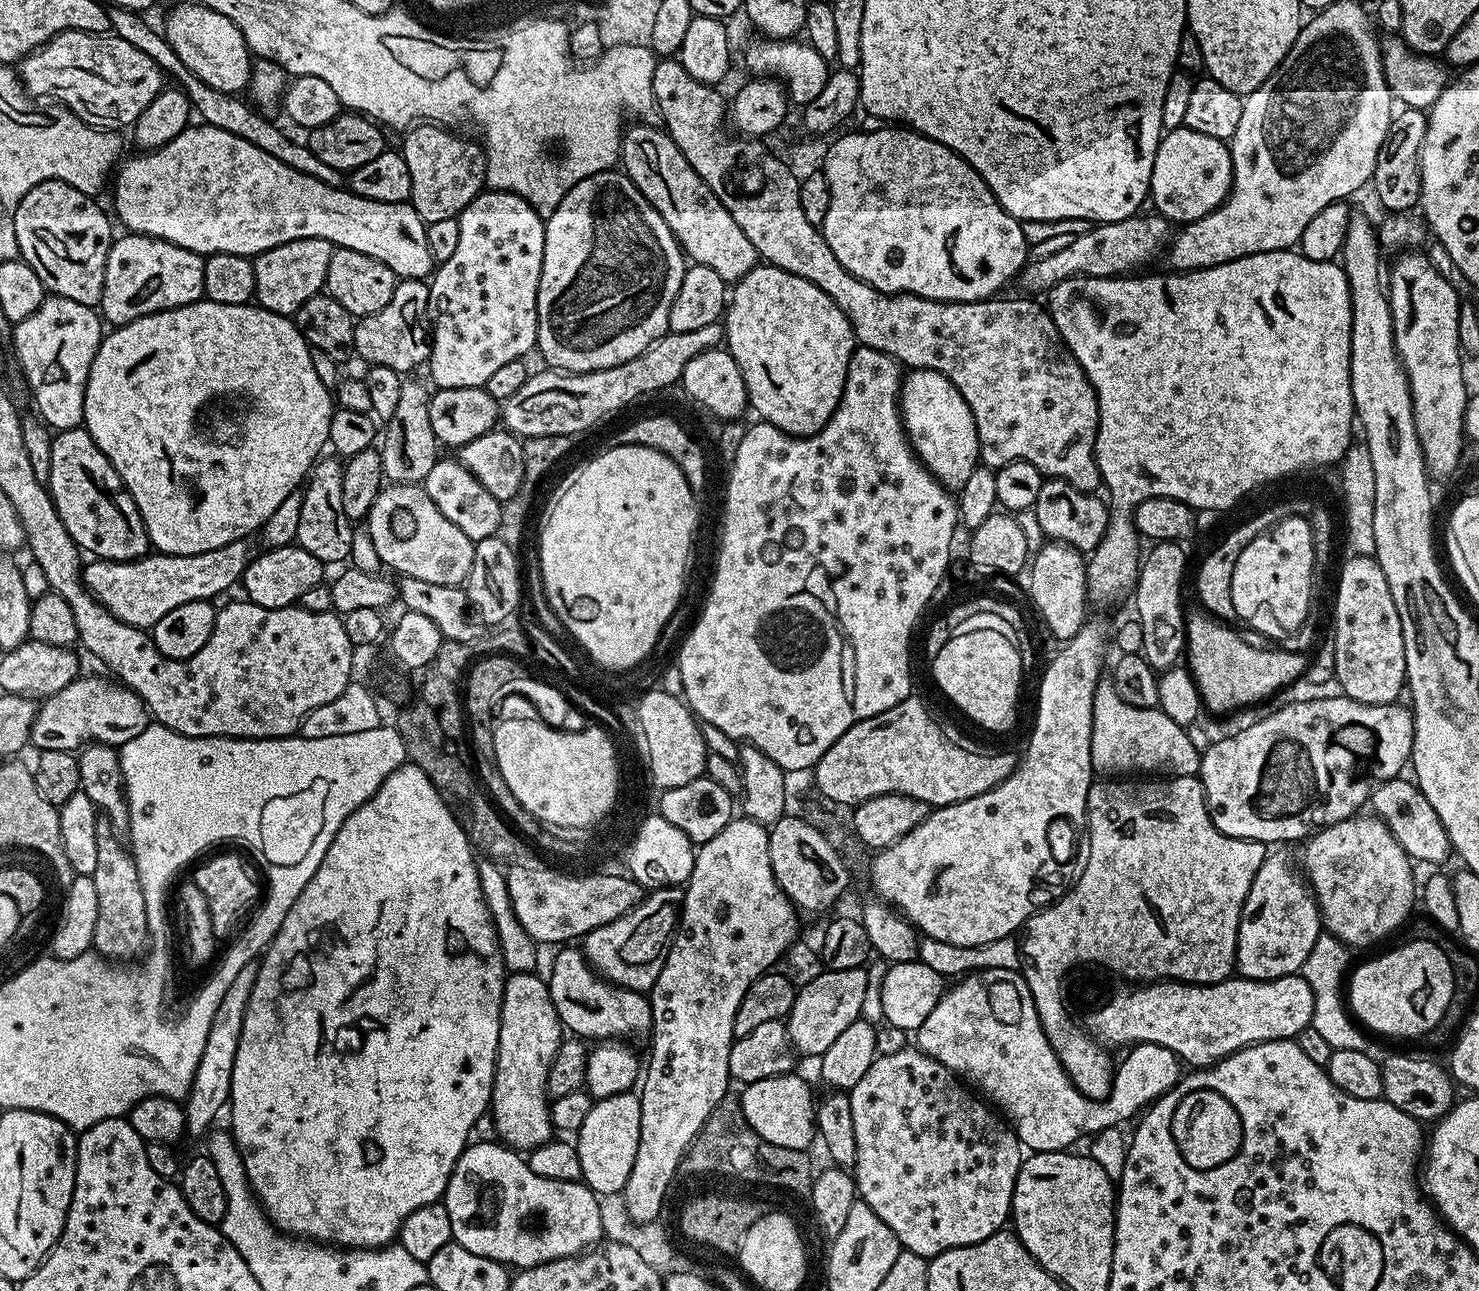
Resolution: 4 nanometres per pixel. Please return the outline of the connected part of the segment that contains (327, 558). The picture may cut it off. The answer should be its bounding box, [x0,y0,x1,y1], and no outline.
[295,457,355,566]

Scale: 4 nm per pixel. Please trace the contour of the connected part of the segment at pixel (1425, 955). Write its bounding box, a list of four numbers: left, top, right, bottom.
[1346,938,1454,1038]

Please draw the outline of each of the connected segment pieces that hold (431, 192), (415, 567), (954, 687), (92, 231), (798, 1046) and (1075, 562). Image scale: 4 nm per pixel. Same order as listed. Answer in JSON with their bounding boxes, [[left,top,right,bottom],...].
[[402,122,485,225],[366,483,474,586],[932,626,1022,732],[11,180,114,308],[786,967,868,1056],[1026,542,1090,642]]

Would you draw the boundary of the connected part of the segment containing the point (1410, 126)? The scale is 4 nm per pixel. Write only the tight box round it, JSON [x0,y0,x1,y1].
[1370,107,1428,214]

